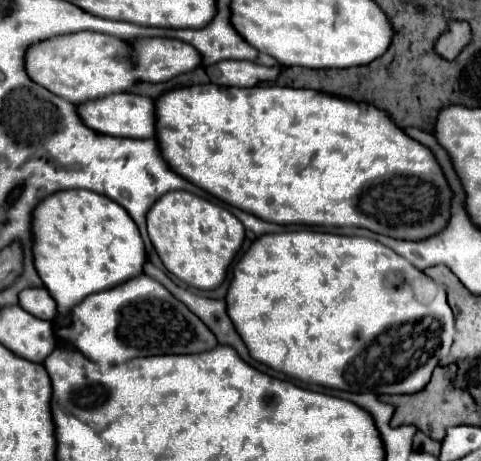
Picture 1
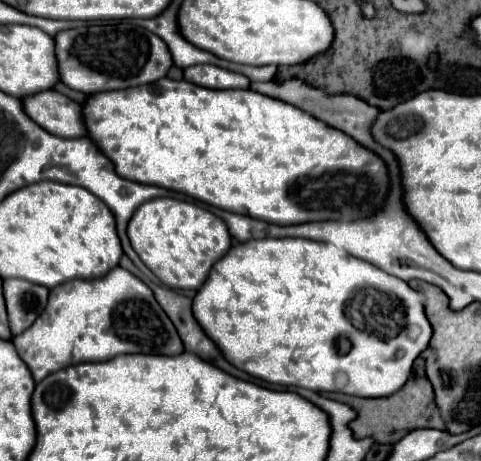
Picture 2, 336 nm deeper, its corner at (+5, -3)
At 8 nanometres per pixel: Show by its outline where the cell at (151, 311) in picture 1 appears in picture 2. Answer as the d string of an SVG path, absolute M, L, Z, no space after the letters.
M122 267L110 269L104 277L98 279L72 279L54 289L50 289L48 305L42 315L36 319L28 331L12 339L18 355L32 371L34 381L44 379L46 375L60 371L64 367L82 363L82 361L106 361L108 357L116 357L122 353L150 353L150 355L180 355L184 345L176 335L176 329L168 315L164 315L162 307L156 303L152 289L140 281L136 275Z

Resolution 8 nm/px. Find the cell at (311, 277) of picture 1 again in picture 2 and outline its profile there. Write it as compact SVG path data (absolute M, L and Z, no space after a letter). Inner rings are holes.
M252 239L246 243L238 243L236 247L232 247L228 251L228 255L224 255L210 271L208 279L204 281L204 285L198 289L194 301L192 301L192 313L196 315L196 321L200 323L200 327L204 327L204 333L208 333L208 337L212 341L216 341L216 347L222 351L224 359L228 363L232 363L234 367L250 373L252 377L258 377L262 381L268 383L276 383L276 385L296 385L296 387L304 387L304 389L312 389L312 391L338 391L338 393L346 393L346 395L356 395L356 397L386 397L396 393L410 377L412 371L412 363L414 359L428 347L428 341L432 337L432 327L426 319L424 313L424 295L420 295L418 291L414 291L408 283L404 283L402 279L396 279L384 271L380 271L376 265L368 263L368 261L360 261L352 255L344 255L342 251L336 251L336 247L328 245L328 243L320 243L320 241L310 241L310 239ZM358 289L378 289L382 293L394 295L398 297L398 301L402 303L402 319L398 323L398 333L394 337L390 337L390 341L384 341L376 335L364 333L360 329L356 329L350 319L346 317L346 305L348 301L354 297L354 293Z

